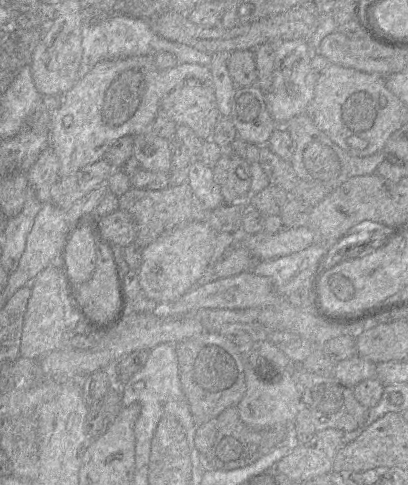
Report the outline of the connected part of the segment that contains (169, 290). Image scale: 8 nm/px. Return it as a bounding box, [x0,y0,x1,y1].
[138,222,214,307]

